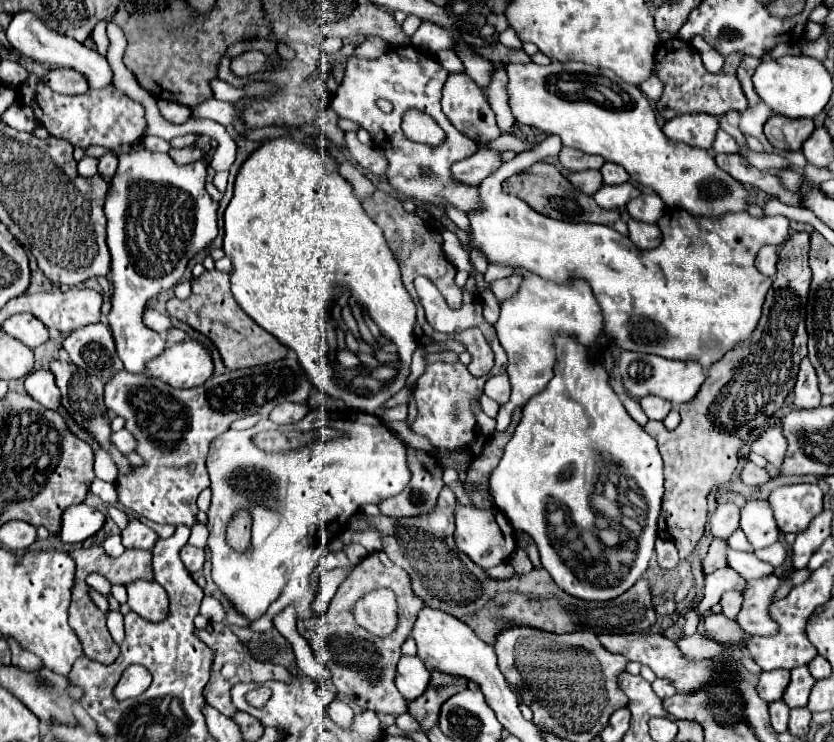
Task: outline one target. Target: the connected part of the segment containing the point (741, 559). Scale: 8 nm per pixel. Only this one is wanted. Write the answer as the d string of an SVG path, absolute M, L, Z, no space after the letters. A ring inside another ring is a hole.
M727 546L727 564L737 570L745 580L753 580L753 578L763 578L773 574L773 566L769 566L767 562L757 560L755 554L749 552L739 552L733 550L731 546Z

